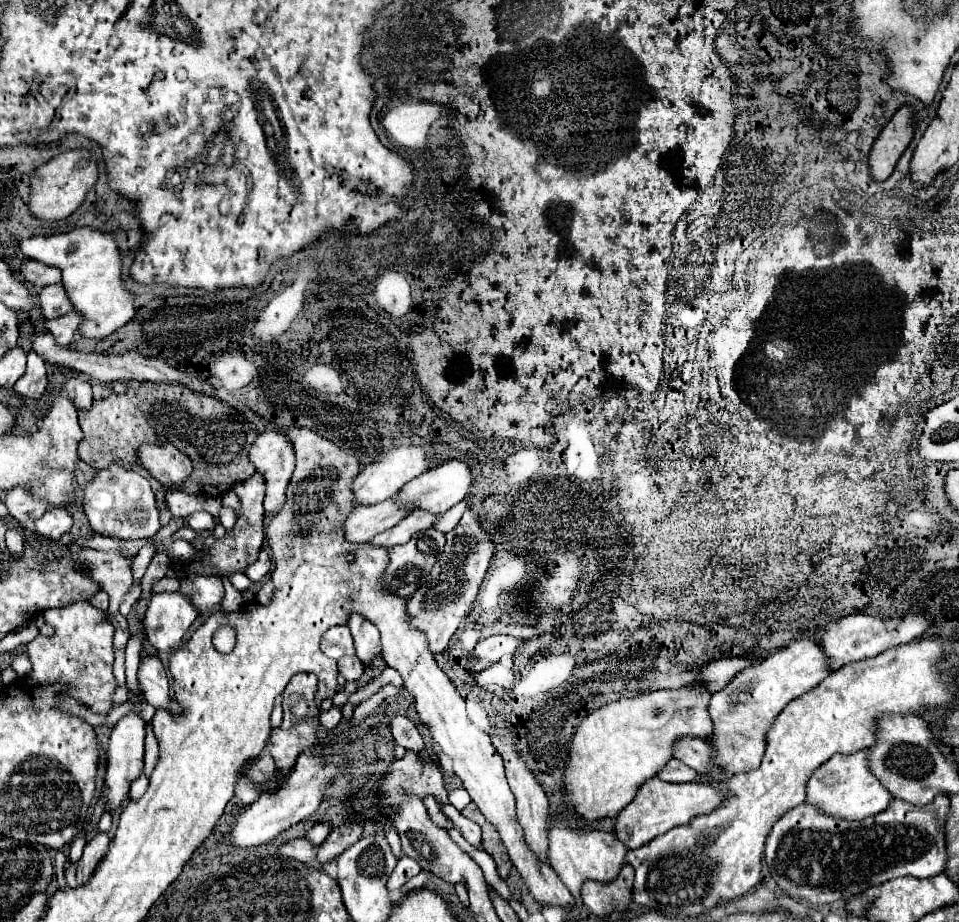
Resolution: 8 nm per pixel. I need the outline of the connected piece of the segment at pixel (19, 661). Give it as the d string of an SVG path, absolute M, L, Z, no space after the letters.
M15 656L15 660L13 660L13 670L17 672L19 678L29 676L29 674L31 674L31 662L29 662L29 658L27 658L27 656Z

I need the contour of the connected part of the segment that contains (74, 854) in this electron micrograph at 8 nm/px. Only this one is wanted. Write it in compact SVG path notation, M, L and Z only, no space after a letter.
M79 834L73 842L71 842L71 848L69 848L69 864L77 864L81 854L83 854L83 848L85 848L85 834Z

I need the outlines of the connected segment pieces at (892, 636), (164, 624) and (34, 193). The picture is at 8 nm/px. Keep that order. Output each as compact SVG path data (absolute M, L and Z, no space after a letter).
M851 614L841 620L819 626L815 634L829 660L827 662L829 670L839 670L841 666L847 666L849 662L875 658L877 654L881 654L893 646L911 642L911 640L919 638L927 630L927 626L931 626L929 616L919 616L919 614L907 614L905 618L891 618L891 620L881 620L881 618L867 616L867 614Z
M181 592L155 594L141 620L147 644L157 652L175 650L195 618L197 608Z
M69 150L49 160L47 164L39 166L29 178L29 182L31 182L31 196L29 196L27 206L29 206L31 216L35 216L37 220L55 222L55 220L67 218L81 206L87 190L91 190L93 184L97 182L97 164L89 160L87 152Z

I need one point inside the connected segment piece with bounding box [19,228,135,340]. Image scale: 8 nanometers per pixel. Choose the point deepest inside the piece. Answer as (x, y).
(89, 260)

